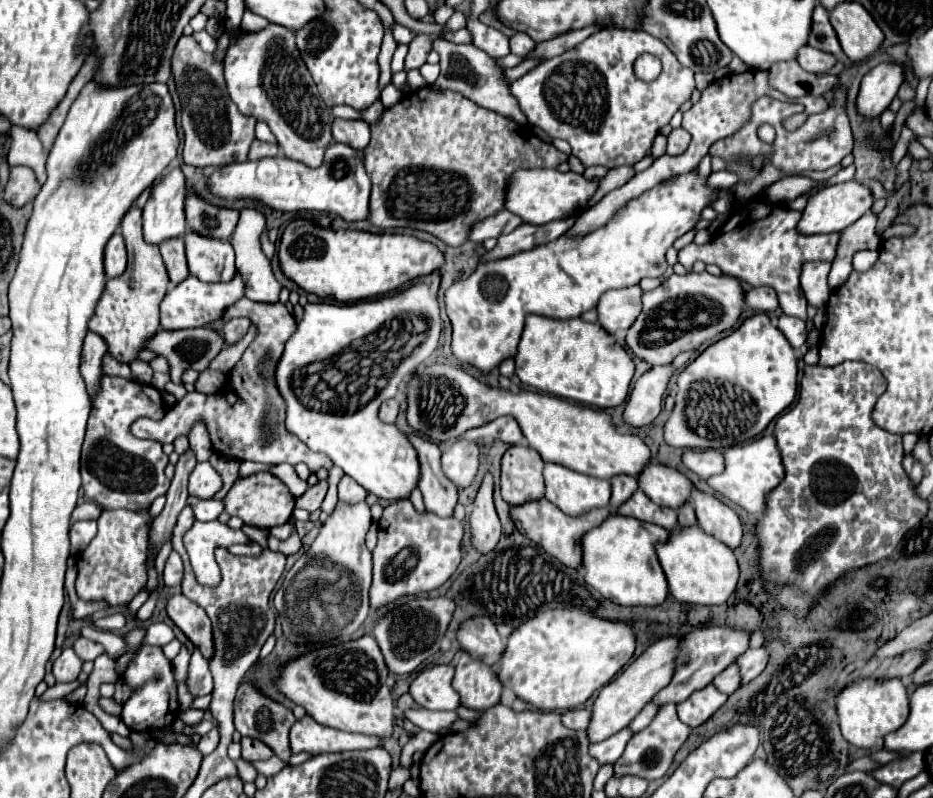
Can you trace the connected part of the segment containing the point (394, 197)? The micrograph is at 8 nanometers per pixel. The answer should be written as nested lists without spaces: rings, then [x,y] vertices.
[[[424,86],[420,90],[416,90],[414,94],[406,94],[398,104],[394,104],[392,108],[386,108],[384,114],[370,124],[370,144],[364,148],[364,166],[366,172],[372,180],[372,196],[370,196],[370,222],[382,230],[390,230],[390,228],[414,228],[414,230],[422,230],[428,232],[432,236],[436,236],[438,240],[442,240],[448,246],[460,246],[468,240],[468,230],[474,222],[498,212],[504,208],[504,192],[506,192],[506,180],[510,178],[510,174],[516,168],[556,168],[558,164],[566,162],[566,154],[562,154],[560,150],[556,150],[552,144],[540,140],[530,128],[516,124],[514,120],[508,120],[500,114],[492,114],[480,106],[474,106],[472,100],[464,98],[458,92],[450,92],[450,90],[436,90],[434,86]]]

